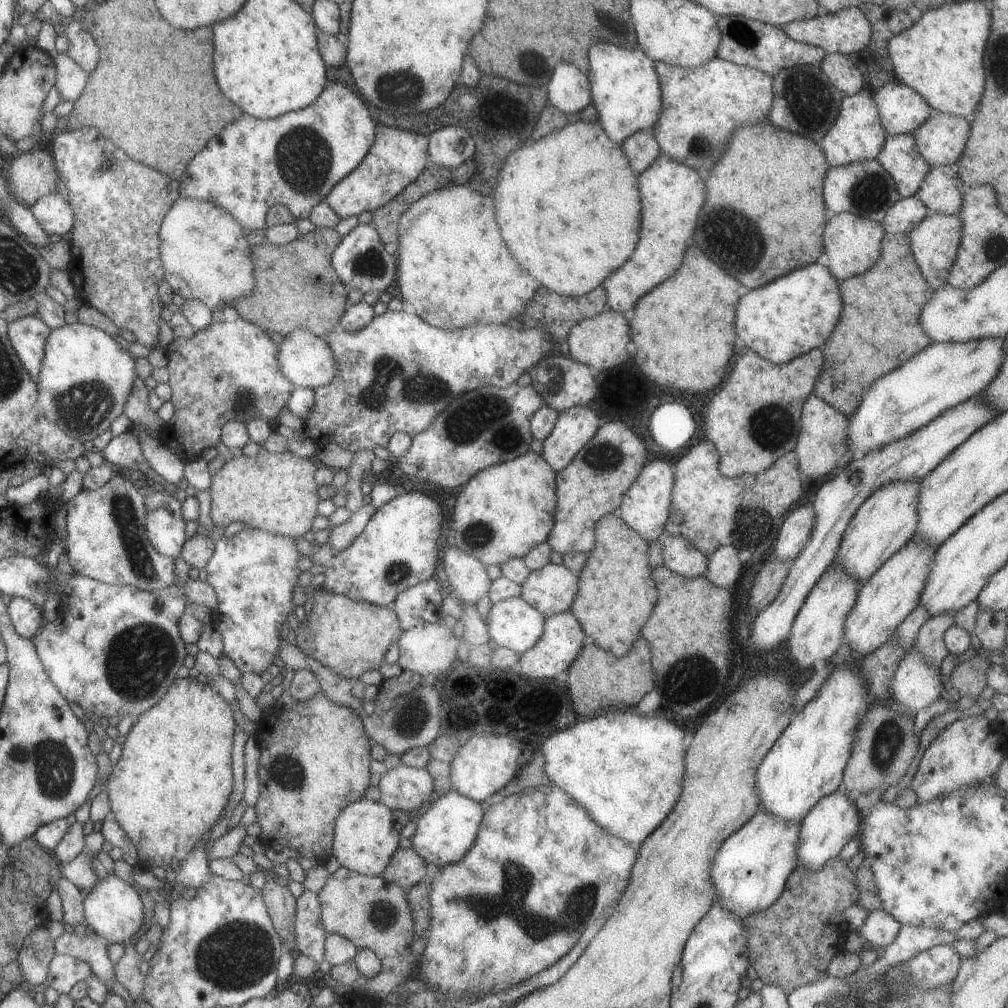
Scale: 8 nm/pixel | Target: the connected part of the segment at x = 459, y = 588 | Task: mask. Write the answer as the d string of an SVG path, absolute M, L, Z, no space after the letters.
M451 543L444 549L446 554L440 568L448 576L448 585L464 603L475 605L491 589L493 580L486 571L486 565Z

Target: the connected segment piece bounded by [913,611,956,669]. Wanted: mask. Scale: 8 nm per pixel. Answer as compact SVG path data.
M946 611L941 615L932 615L918 631L914 646L927 658L927 663L937 669L949 655L945 643L945 632L954 625L954 611Z

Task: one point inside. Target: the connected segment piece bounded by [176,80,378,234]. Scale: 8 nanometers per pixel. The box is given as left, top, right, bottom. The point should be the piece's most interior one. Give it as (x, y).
(295, 160)

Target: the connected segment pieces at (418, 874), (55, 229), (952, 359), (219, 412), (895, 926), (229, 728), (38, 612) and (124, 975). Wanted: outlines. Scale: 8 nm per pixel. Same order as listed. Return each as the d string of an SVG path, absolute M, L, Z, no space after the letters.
M399 847L381 875L388 882L396 883L408 890L420 881L427 879L426 866L428 864L427 860L424 860L413 847L409 849Z
M58 191L42 196L30 208L48 236L64 236L73 228L73 210Z
M990 337L968 342L932 343L928 348L921 350L916 356L907 360L900 368L875 380L863 393L860 406L849 418L847 428L847 449L850 456L862 450L867 452L876 450L889 442L900 440L911 432L916 432L945 410L954 408L974 395L982 394L983 390L998 376L999 368L1005 358L1007 345L1006 337Z
M242 317L232 322L213 322L189 339L175 337L164 348L173 390L170 401L175 406L174 424L178 434L186 432L190 440L188 448L176 451L184 462L192 458L190 452L196 456L196 452L202 453L204 448L222 441L223 427L229 421L246 425L258 416L276 428L280 412L287 409L289 396L297 387L279 369L279 345L262 328Z
M875 909L870 911L866 923L856 929L856 932L860 933L871 947L887 947L896 940L901 926L901 922L884 909Z
M190 676L185 678L176 677L170 685L166 696L163 696L158 704L155 704L150 710L143 712L135 719L135 724L130 729L123 744L122 755L116 764L113 764L113 770L104 788L107 791L111 804L111 817L118 821L118 824L124 829L124 832L137 848L138 862L136 865L141 870L150 871L154 867L158 868L158 866L170 866L173 870L177 869L223 816L224 810L229 803L229 796L233 791L232 747L236 729L237 722L235 721L231 704L226 702L210 684L202 683Z
M11 597L7 609L16 632L24 638L33 639L45 623L42 608L28 599Z
M135 945L125 946L125 955L115 965L117 982L120 982L136 1003L144 1003L145 976L138 967L140 955L135 951Z

